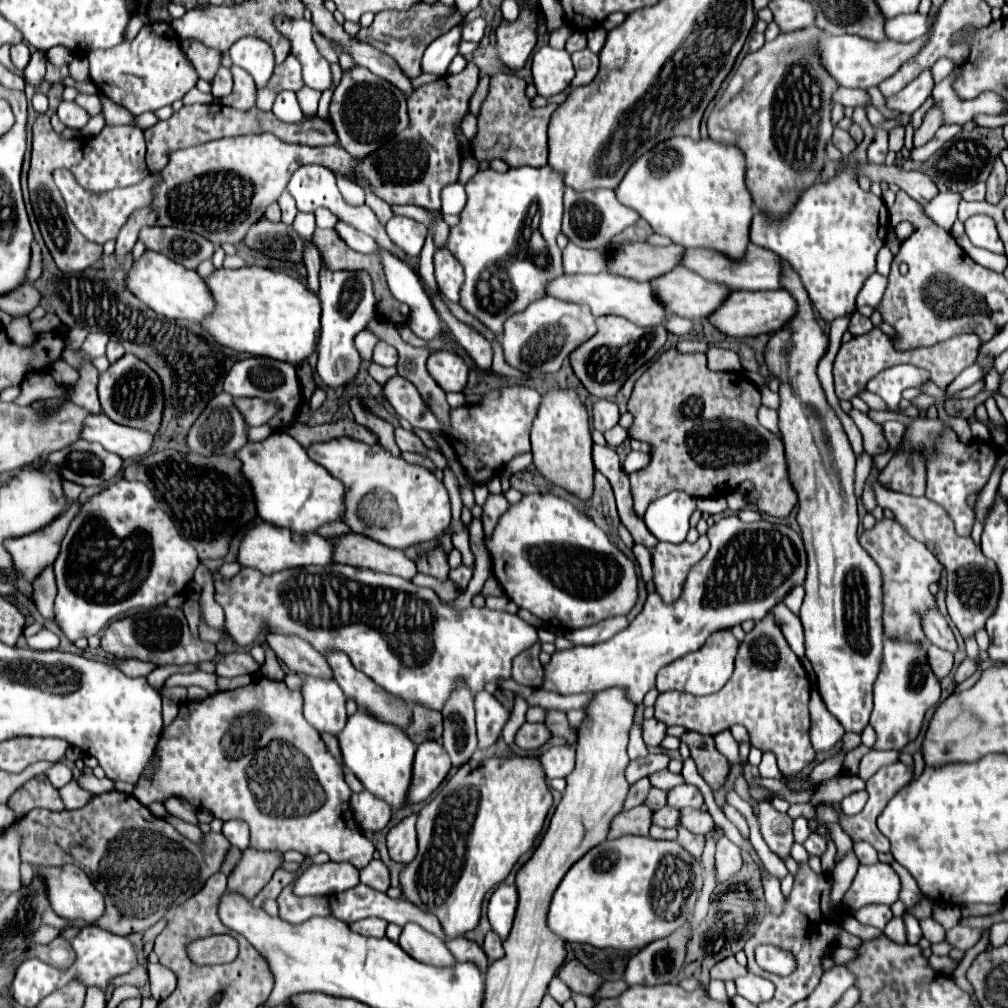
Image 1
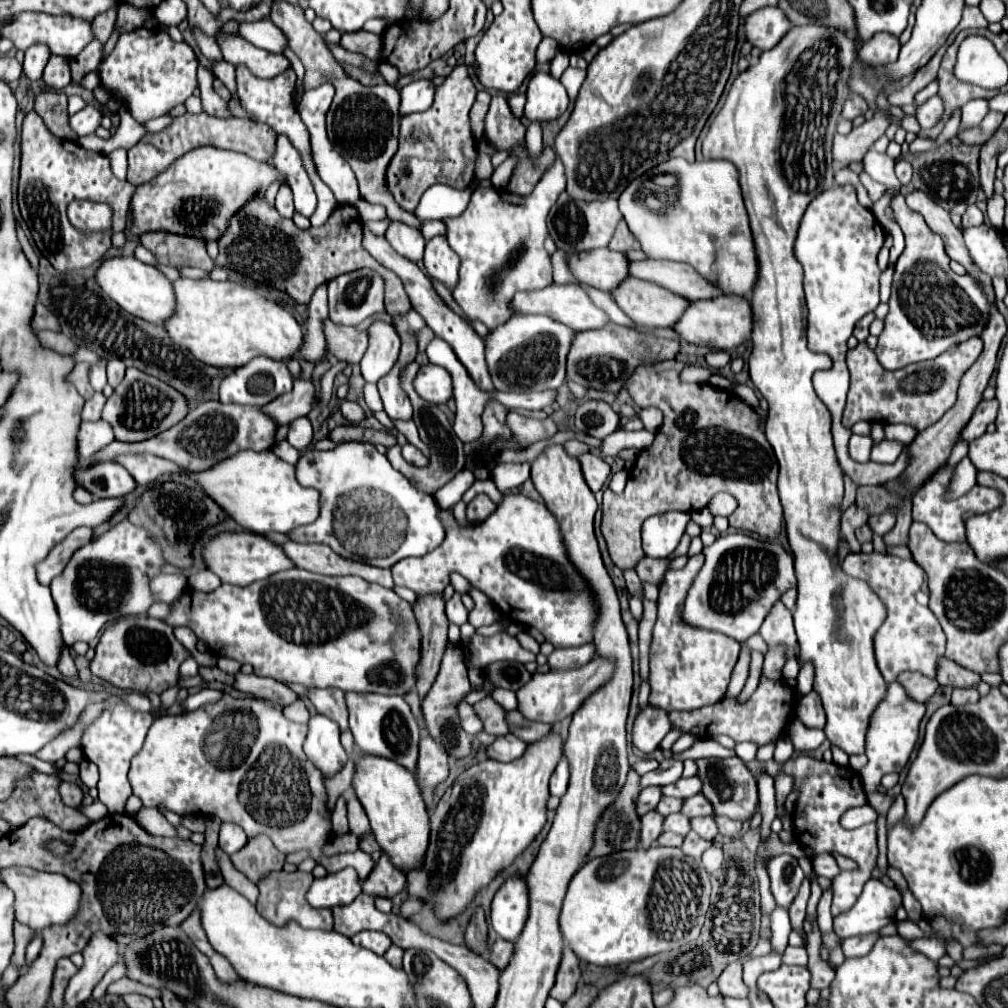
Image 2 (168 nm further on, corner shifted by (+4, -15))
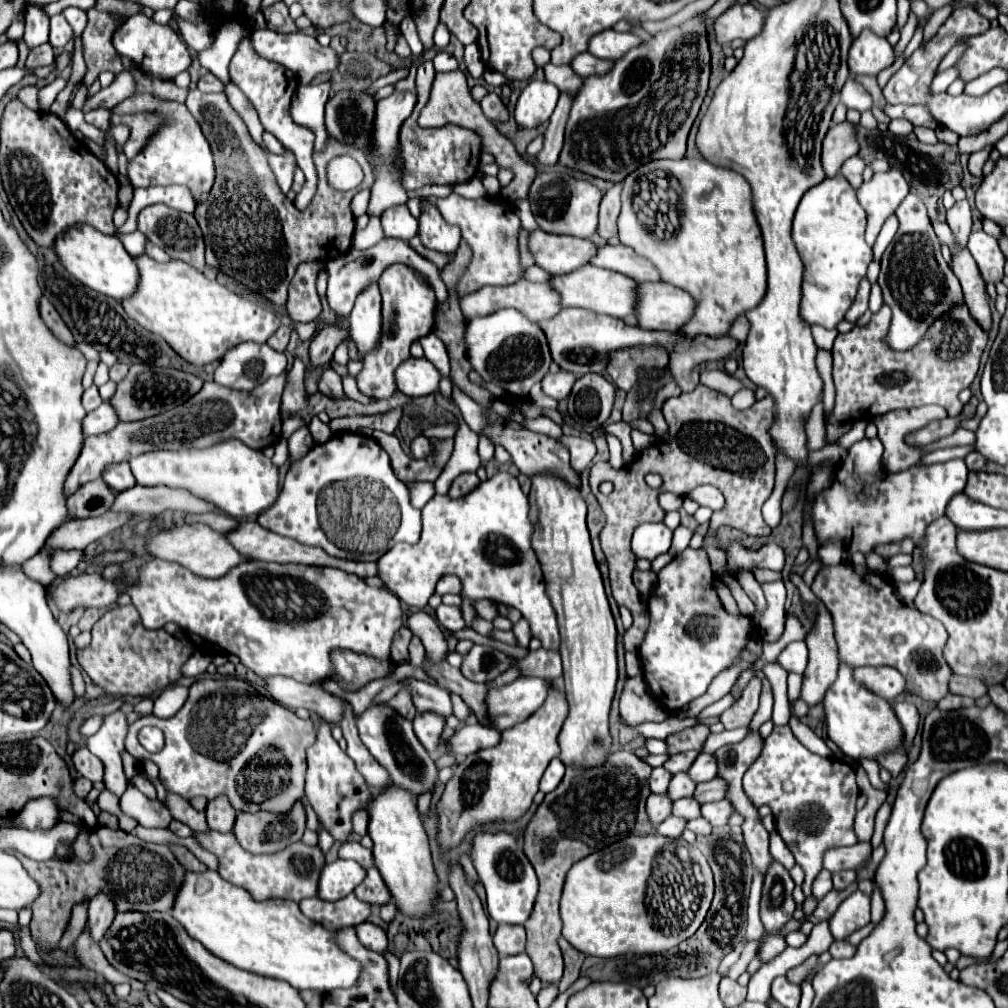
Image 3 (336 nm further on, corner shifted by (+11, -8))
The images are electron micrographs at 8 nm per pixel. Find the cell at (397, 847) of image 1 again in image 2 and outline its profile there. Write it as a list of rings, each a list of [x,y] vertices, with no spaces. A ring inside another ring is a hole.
[[[383,853],[377,861],[375,869],[363,883],[363,893],[371,897],[387,897],[393,899],[397,893],[401,893],[405,887],[405,875],[389,861],[389,857]]]

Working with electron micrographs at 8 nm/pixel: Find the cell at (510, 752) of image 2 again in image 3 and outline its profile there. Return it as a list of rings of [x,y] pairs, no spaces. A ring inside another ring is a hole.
[[[464,724],[450,740],[450,752],[454,756],[468,756],[500,744],[500,732],[482,724]]]

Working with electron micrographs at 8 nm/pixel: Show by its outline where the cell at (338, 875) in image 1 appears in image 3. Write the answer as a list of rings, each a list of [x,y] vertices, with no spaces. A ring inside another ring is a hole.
[[[334,860],[324,864],[320,882],[318,882],[318,898],[322,900],[338,900],[348,896],[366,876],[366,870],[354,860]]]

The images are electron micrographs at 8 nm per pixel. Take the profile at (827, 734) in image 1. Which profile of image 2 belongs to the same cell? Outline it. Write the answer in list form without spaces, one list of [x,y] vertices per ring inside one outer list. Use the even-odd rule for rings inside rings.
[[[815,691],[801,697],[801,701],[795,705],[795,715],[807,727],[817,727],[817,729],[825,727],[825,711],[823,711],[823,707],[819,703],[819,695],[815,695]]]

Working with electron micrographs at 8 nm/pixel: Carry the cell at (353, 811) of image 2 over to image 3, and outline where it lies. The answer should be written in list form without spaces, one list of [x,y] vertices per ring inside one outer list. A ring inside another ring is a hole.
[[[356,810],[352,816],[352,832],[366,836],[368,832],[368,812],[366,810]]]

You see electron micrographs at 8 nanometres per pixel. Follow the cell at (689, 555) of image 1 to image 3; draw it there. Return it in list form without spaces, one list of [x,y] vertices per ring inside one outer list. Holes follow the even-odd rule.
[[[686,548],[658,572],[656,590],[648,600],[648,614],[650,624],[640,644],[644,680],[652,696],[672,712],[702,696],[714,676],[736,658],[754,632],[750,618],[736,618],[716,608],[712,570],[702,548]]]

